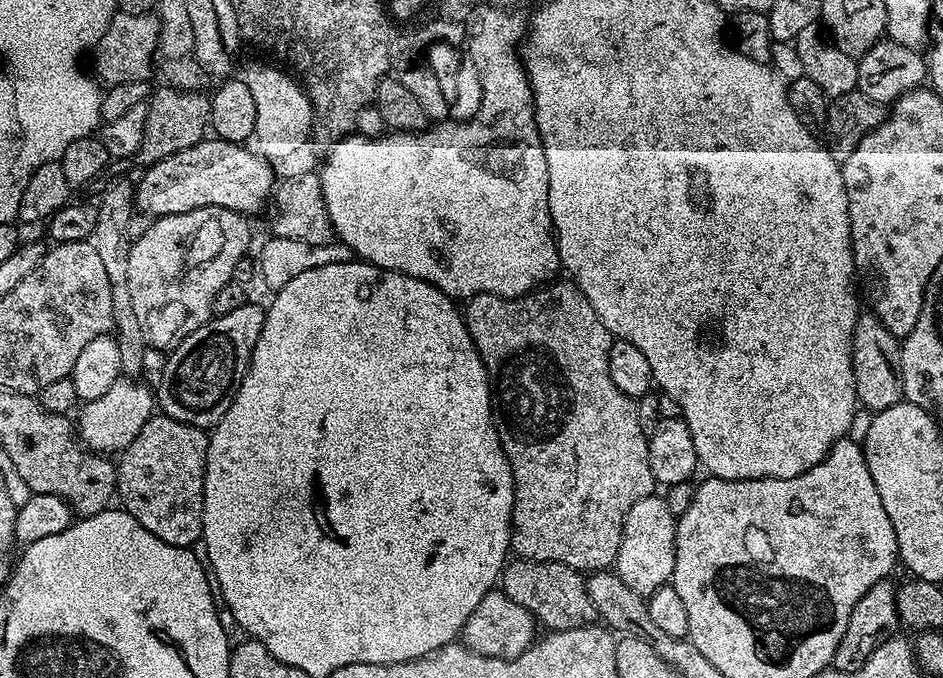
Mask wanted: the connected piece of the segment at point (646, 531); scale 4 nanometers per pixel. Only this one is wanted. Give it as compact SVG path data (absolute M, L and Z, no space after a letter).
M653 494L630 506L630 514L626 514L622 526L622 542L618 546L614 571L634 594L650 597L654 590L671 581L676 557L676 522L677 517L670 514L663 495Z

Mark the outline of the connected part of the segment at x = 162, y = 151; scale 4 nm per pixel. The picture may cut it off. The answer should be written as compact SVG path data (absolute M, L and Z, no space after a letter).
M160 86L157 92L155 89L151 93L147 101L146 130L142 134L142 146L138 153L141 165L162 162L162 158L170 158L205 139L210 128L210 100L204 95L203 91L183 92L167 86Z

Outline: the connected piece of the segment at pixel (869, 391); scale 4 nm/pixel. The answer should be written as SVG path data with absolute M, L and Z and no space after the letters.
M870 310L856 317L852 335L852 369L857 401L875 414L904 400L904 387L900 377L901 341L882 326L880 319Z

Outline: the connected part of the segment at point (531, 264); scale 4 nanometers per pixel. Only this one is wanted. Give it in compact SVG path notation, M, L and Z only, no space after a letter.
M481 2L467 18L466 45L470 57L477 68L480 79L480 104L476 112L471 113L466 119L456 121L448 118L443 122L433 123L422 132L392 132L388 136L356 136L349 134L337 139L324 164L324 169L319 169L318 175L322 194L328 210L328 220L332 223L332 231L339 243L345 244L352 252L353 257L367 263L385 268L391 272L401 272L410 278L424 280L433 284L453 298L471 298L489 292L495 296L525 296L541 286L547 285L553 279L555 272L561 271L560 255L556 245L556 232L552 228L550 218L550 174L546 170L546 150L542 138L538 134L536 125L536 107L532 97L532 87L528 81L528 74L519 55L516 56L511 47L496 37L496 15L487 3Z

